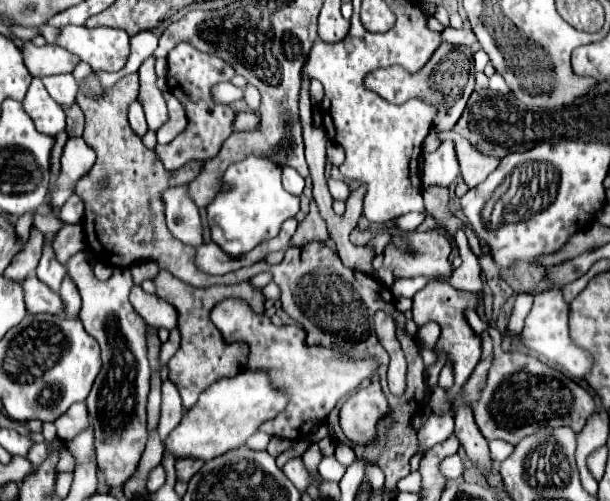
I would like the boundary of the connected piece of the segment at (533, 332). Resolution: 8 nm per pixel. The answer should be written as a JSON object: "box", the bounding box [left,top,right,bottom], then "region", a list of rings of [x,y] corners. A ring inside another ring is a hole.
{"box":[521,287,593,379],"region":[[[549,287],[539,293],[535,293],[533,309],[525,319],[525,329],[521,333],[521,345],[531,353],[539,355],[541,361],[549,365],[559,365],[565,367],[573,377],[583,379],[591,369],[593,369],[593,355],[585,351],[583,347],[577,347],[571,343],[569,335],[569,305],[563,299],[563,289],[559,287]]]}

